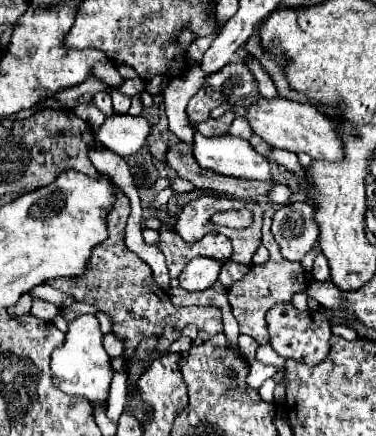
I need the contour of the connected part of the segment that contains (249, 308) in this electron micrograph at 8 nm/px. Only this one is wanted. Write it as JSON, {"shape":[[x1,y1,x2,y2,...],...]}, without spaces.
{"shape":[[273,209,264,212,262,225,262,244,269,249,269,255,271,255,269,261,263,263,263,265,251,265,247,275,241,281,237,281,235,285,231,285,229,291,227,291,229,303,233,307,233,313,235,313,235,319,239,323,241,333,251,335,259,345,267,343,267,321,265,321,267,309,271,309,275,305,291,303,293,295,299,293,299,291,305,291,305,287,307,287,303,265,287,261,281,255,279,245,271,235,271,217,273,217,273,213,275,213]]}

